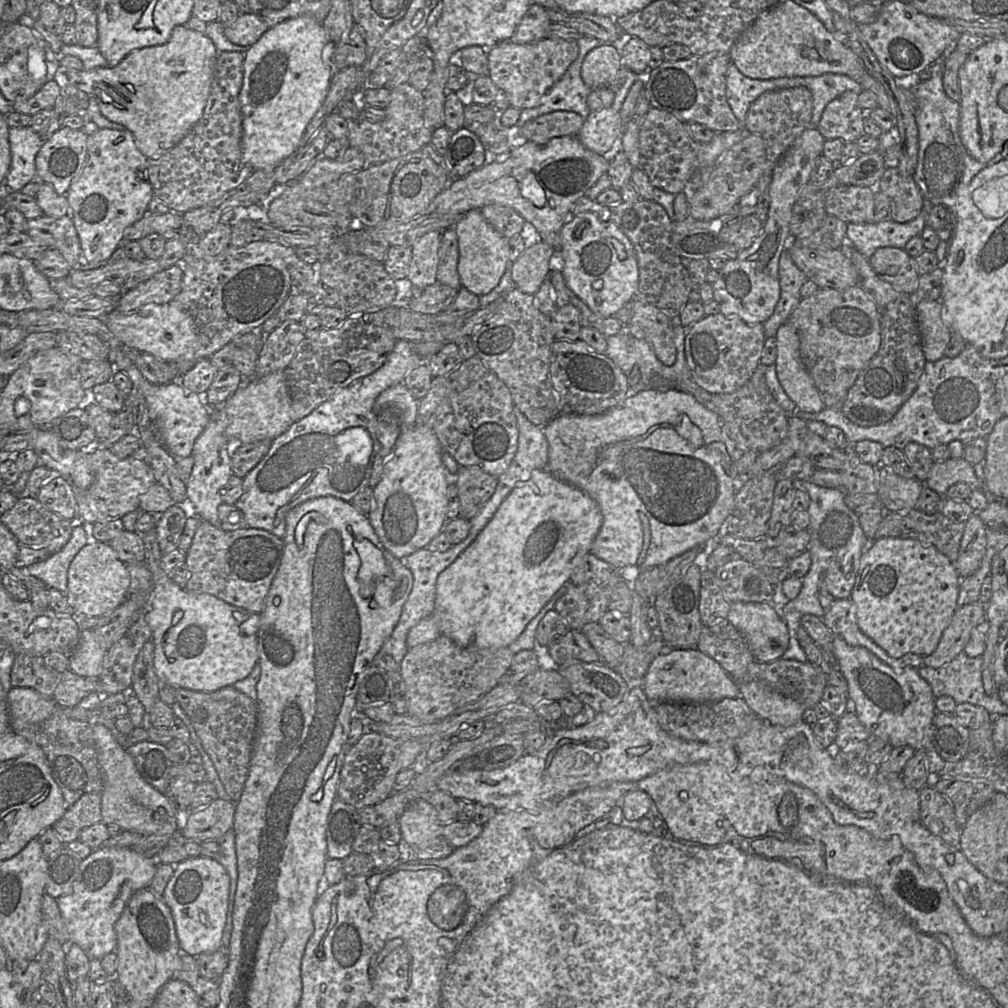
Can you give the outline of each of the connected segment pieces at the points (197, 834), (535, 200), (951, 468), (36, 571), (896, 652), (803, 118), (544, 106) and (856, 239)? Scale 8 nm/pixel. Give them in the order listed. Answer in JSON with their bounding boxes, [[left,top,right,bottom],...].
[[179,799,236,842],[426,136,609,249],[925,458,985,497],[26,526,89,594],[850,537,960,658],[740,86,812,207],[516,36,603,127],[846,199,932,259]]

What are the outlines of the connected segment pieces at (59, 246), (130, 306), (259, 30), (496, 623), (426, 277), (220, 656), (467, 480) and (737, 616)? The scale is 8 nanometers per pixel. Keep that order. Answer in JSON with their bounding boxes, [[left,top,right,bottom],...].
[[26,214,84,269],[116,264,184,314],[224,13,269,47],[432,469,603,648],[407,231,443,288],[141,527,260,692],[456,466,498,521],[726,602,789,662]]

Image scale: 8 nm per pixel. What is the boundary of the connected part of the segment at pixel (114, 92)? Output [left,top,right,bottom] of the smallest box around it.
[65,25,218,159]

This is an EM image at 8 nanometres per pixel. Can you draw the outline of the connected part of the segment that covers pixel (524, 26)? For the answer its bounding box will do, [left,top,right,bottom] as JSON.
[509,3,551,44]

